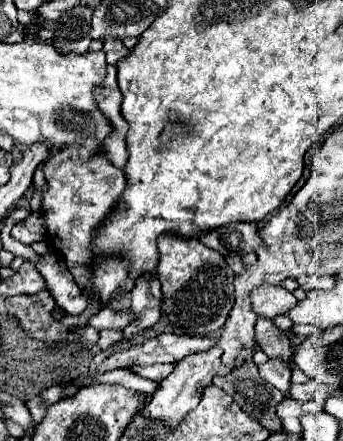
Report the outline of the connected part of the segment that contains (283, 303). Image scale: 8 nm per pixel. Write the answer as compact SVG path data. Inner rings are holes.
M262 284L254 288L254 292L250 294L250 300L252 300L252 310L258 316L270 318L270 320L278 314L286 314L298 304L292 292L288 292L282 286L272 286L272 284Z

